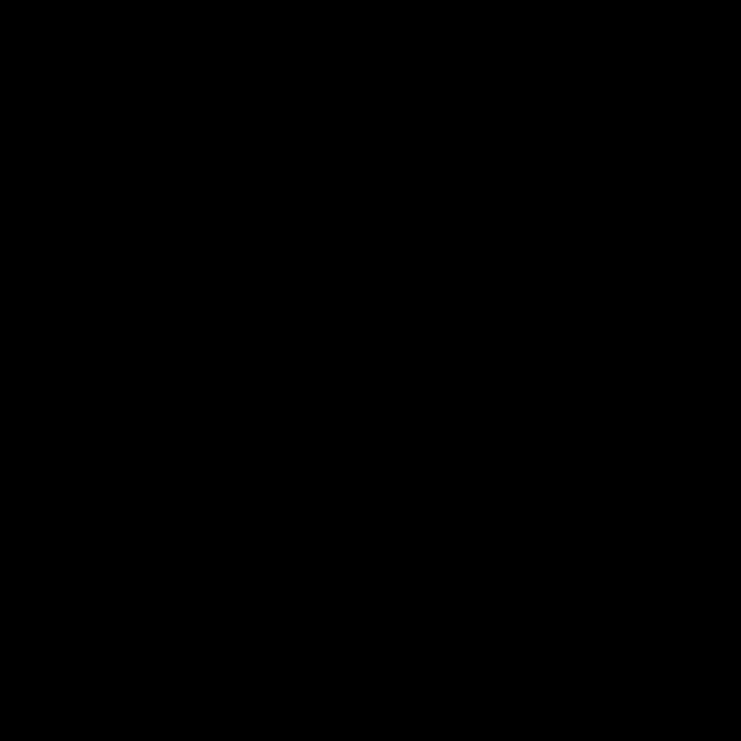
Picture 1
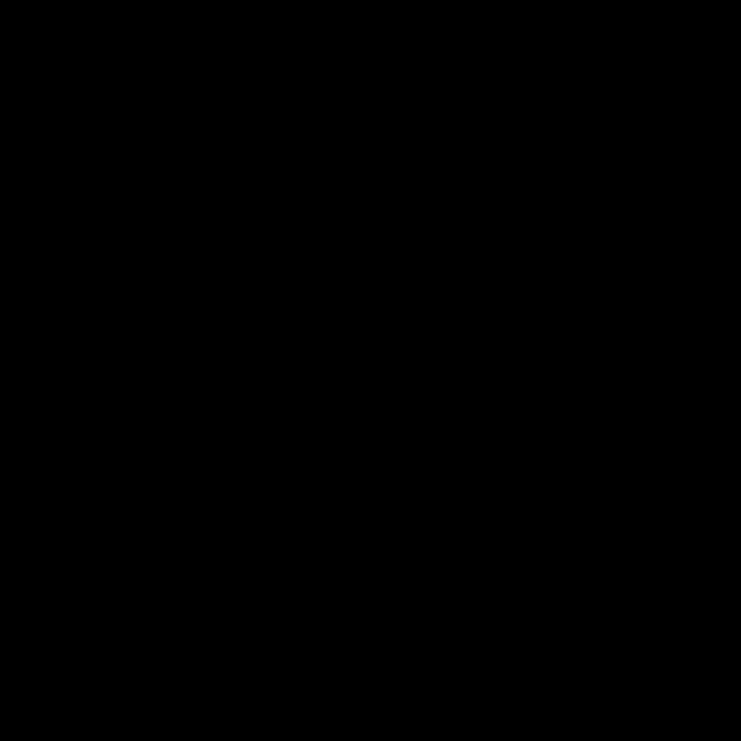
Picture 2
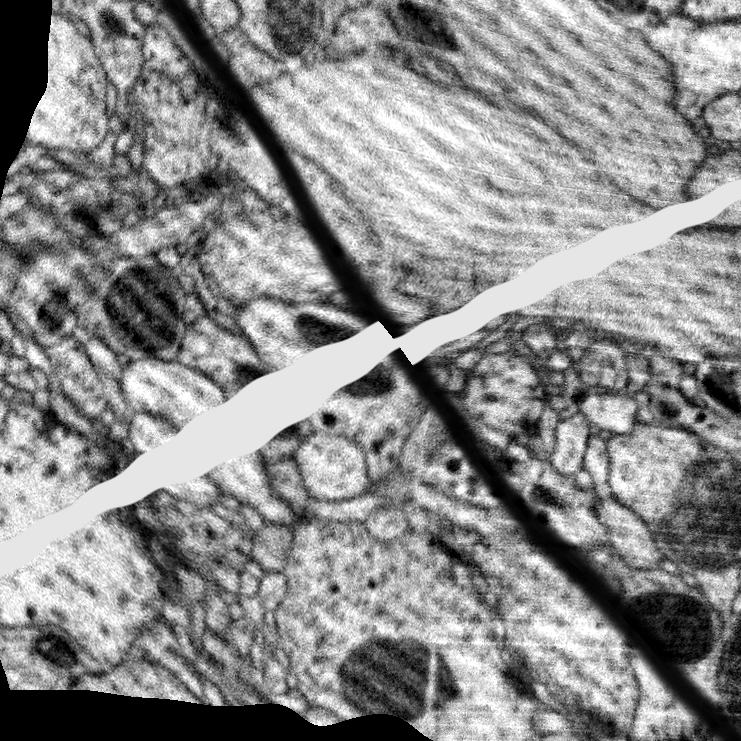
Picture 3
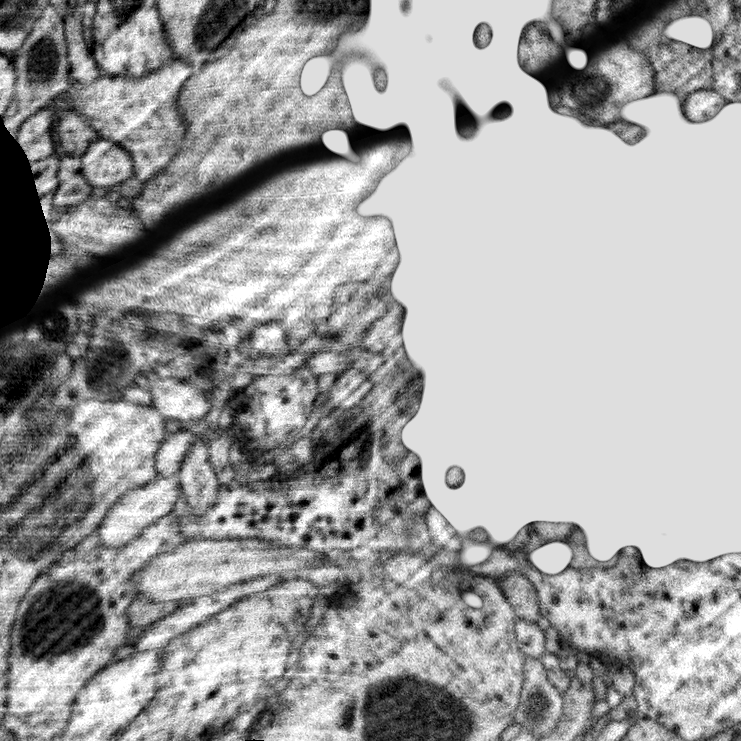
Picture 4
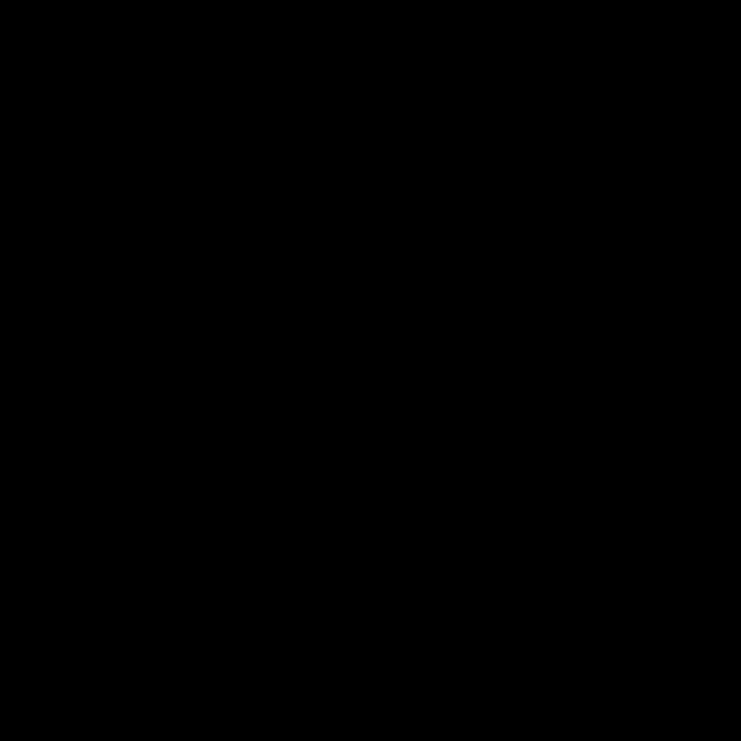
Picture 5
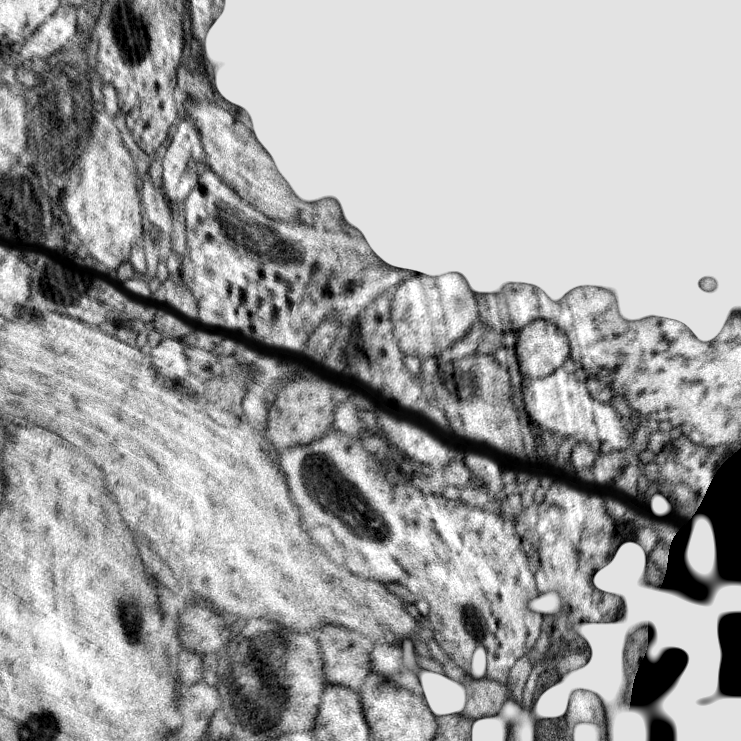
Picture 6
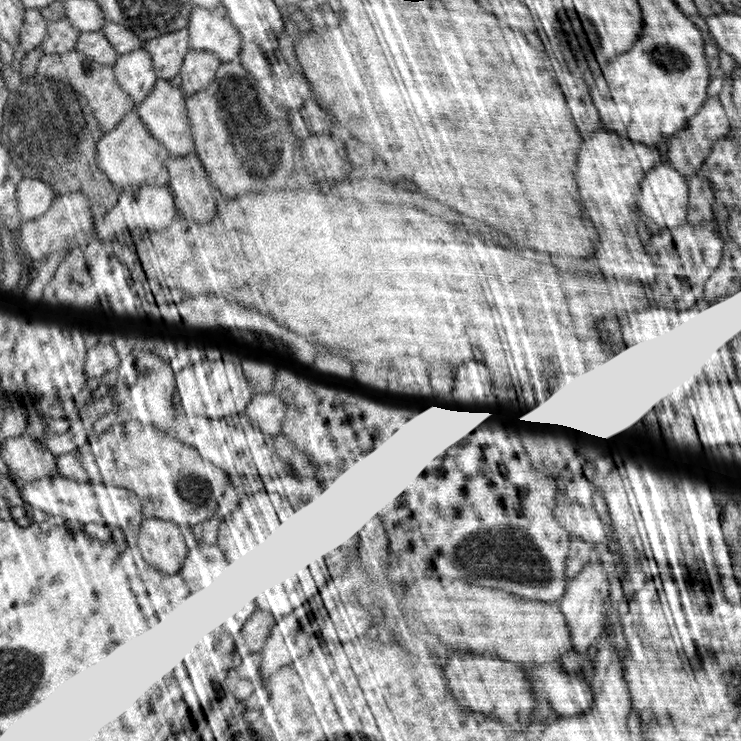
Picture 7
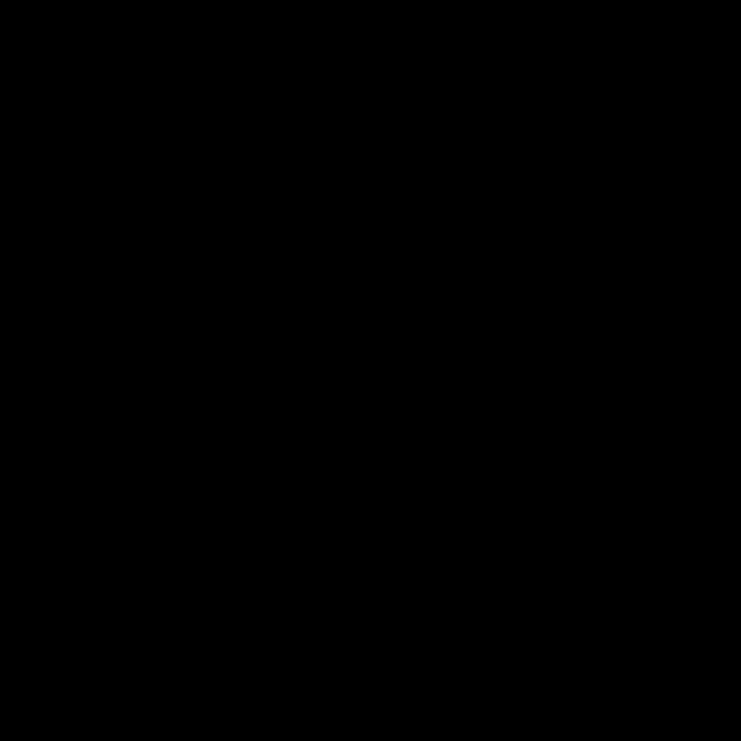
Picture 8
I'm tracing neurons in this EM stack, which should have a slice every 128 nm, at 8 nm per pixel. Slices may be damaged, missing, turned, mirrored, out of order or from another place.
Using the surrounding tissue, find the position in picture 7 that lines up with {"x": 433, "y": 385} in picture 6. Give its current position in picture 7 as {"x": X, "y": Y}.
{"x": 233, "y": 482}

